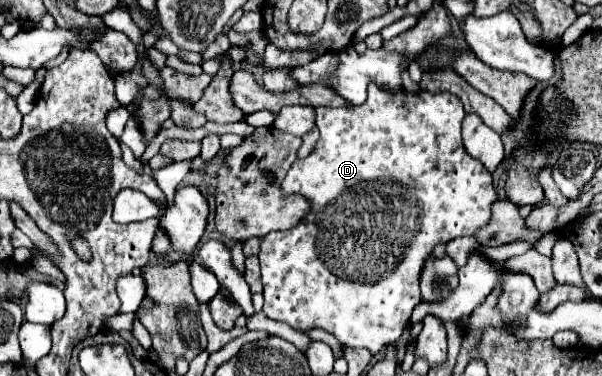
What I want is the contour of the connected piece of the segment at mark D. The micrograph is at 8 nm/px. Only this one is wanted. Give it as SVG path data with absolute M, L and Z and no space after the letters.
M376 83L368 85L368 99L364 105L344 105L344 107L316 107L316 127L320 129L320 137L306 159L296 159L286 173L282 185L282 195L302 195L310 203L310 211L300 219L300 223L288 231L272 231L260 243L260 269L262 269L262 285L264 285L264 313L274 321L284 321L296 331L308 331L312 327L320 327L328 333L334 333L342 345L346 347L366 347L372 355L376 355L382 347L394 343L408 323L412 309L420 303L420 273L426 257L434 251L438 243L450 243L456 237L474 235L480 227L490 221L490 207L498 201L498 195L492 187L492 175L472 159L460 137L460 125L464 119L462 101L450 93L428 93L428 91L406 91L406 89L382 89Z

